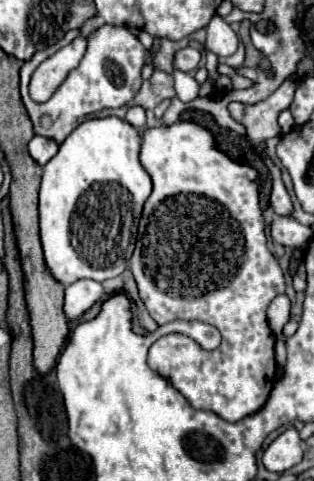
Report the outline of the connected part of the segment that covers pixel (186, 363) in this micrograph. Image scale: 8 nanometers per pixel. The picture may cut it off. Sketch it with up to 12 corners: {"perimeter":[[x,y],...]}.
{"perimeter":[[194,121],[146,129],[130,259],[148,363],[230,423],[276,381],[260,173]]}

